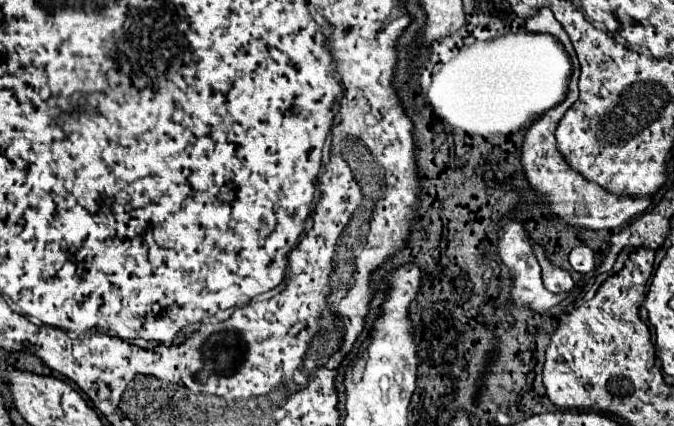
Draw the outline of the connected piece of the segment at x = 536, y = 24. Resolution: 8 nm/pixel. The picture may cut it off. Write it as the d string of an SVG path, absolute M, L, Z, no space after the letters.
M542 8L542 10L538 10L538 14L534 14L532 18L528 18L528 20L526 20L526 30L528 30L528 32L552 34L552 36L556 36L556 38L564 44L566 52L574 52L568 34L566 34L564 28L560 26L560 22L554 18L554 14L550 12L550 8Z

